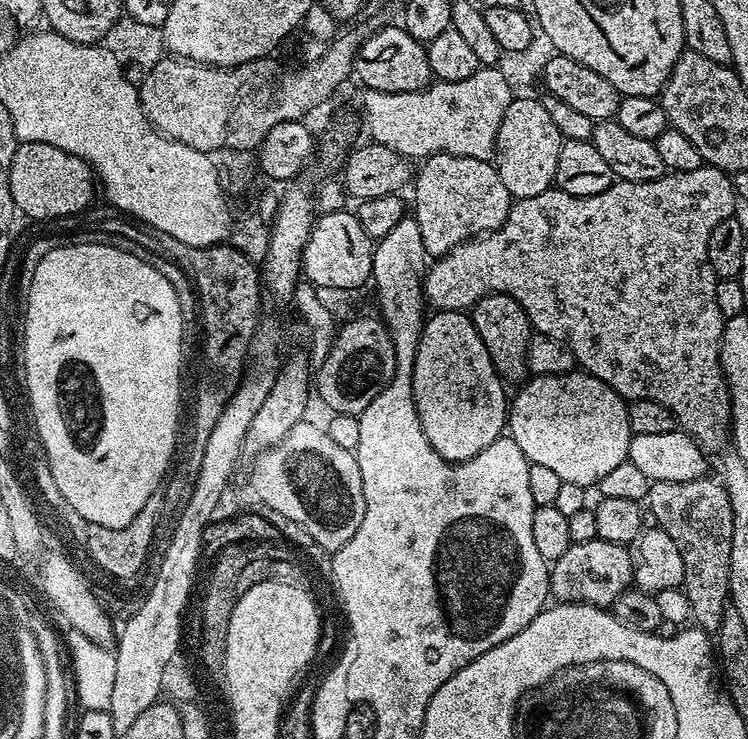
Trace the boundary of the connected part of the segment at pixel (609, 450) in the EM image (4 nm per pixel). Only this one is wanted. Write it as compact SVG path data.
M573 370L553 376L532 376L519 388L520 393L513 395L510 400L506 432L514 442L518 442L529 464L546 466L564 482L574 482L588 490L591 484L592 487L599 485L600 480L610 474L610 470L626 463L634 435L628 417L628 404L623 396L606 386L606 382L589 376L583 370Z

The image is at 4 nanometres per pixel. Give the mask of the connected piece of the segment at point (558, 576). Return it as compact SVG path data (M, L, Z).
M599 538L571 544L562 558L551 561L548 587L560 602L583 602L595 608L611 609L620 595L633 587L633 553L618 542Z

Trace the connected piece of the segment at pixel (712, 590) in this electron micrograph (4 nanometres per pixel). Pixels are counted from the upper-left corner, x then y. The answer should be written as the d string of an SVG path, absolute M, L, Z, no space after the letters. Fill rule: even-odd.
M701 478L690 482L653 482L648 491L647 511L666 534L670 534L682 554L685 578L682 593L697 625L709 634L716 634L723 614L730 607L730 546L732 545L732 511L723 484L715 479Z

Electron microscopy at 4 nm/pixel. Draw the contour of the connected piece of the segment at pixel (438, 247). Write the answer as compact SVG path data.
M435 152L433 156L427 157L423 161L424 164L414 176L414 188L416 184L416 209L414 215L418 222L418 231L422 234L422 246L428 251L428 256L432 258L439 258L445 256L455 244L463 244L466 240L471 240L473 236L483 236L486 232L493 232L494 229L500 228L502 222L506 222L508 212L512 209L514 197L506 190L506 185L502 183L502 178L498 174L495 163L479 160L478 158L470 158L469 156L455 156L454 154L446 154L445 152Z

